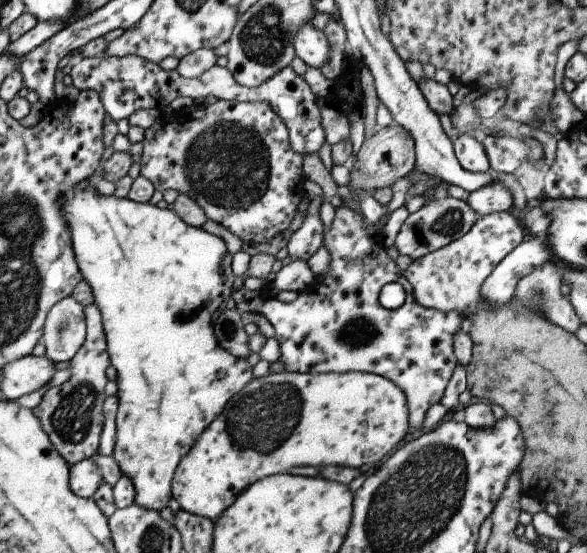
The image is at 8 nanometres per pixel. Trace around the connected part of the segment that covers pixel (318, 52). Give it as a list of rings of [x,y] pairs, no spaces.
[[[304,21],[293,37],[293,48],[295,55],[311,68],[318,68],[326,63],[329,56],[328,42],[326,36],[320,30],[311,27],[309,21]]]

